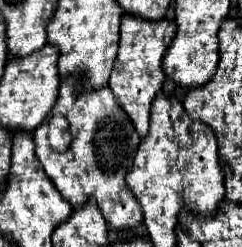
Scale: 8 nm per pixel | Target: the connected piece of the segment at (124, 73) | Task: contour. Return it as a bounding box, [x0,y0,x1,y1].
[109,16,175,140]

